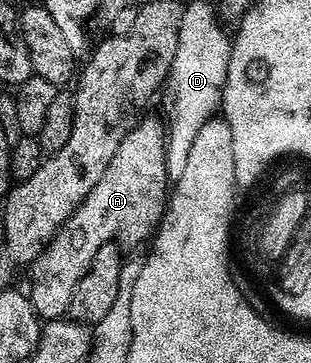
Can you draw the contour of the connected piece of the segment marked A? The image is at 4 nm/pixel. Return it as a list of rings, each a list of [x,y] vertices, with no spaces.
[[[143,116],[134,123],[129,133],[125,135],[119,150],[115,150],[115,156],[111,158],[103,178],[99,178],[99,182],[95,182],[91,194],[85,196],[85,201],[69,215],[69,220],[53,235],[53,241],[45,247],[43,252],[37,255],[37,259],[31,265],[33,285],[27,288],[27,295],[42,321],[52,322],[62,319],[66,315],[73,288],[92,266],[96,251],[104,243],[116,241],[122,249],[135,248],[131,250],[137,250],[137,247],[145,239],[145,243],[150,239],[164,215],[163,201],[166,199],[167,189],[171,184],[165,169],[167,128],[162,121],[160,124],[155,117]]]

